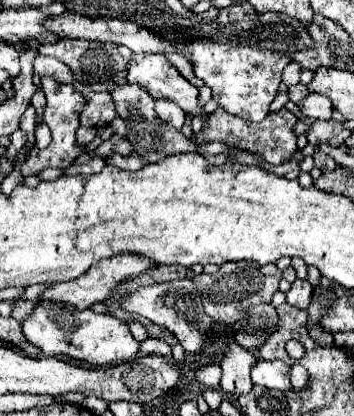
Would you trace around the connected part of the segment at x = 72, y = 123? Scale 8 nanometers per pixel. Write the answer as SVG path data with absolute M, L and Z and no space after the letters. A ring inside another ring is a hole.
M48 76L42 78L42 88L48 98L44 122L52 130L52 144L46 150L38 150L36 146L32 148L32 152L26 156L26 162L22 164L22 176L40 174L44 168L66 168L74 162L74 158L78 158L84 152L84 148L76 146L76 130L80 125L80 114L84 108L84 96L72 84L60 84Z

